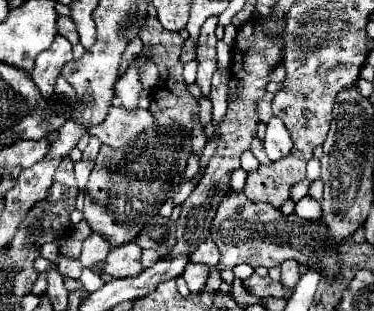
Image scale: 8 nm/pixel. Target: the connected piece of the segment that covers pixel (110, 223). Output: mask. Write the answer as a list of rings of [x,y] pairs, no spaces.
[[[147,18],[139,38],[143,40],[143,46],[151,46],[151,52],[155,52],[155,60],[151,60],[153,64],[157,64],[159,68],[159,80],[151,92],[151,114],[155,114],[155,130],[149,130],[147,134],[141,134],[137,140],[131,142],[131,146],[127,146],[127,150],[111,150],[109,146],[101,146],[97,160],[101,162],[103,158],[107,158],[107,168],[95,168],[97,176],[95,186],[91,186],[87,190],[85,196],[85,206],[83,206],[83,214],[87,224],[91,226],[91,230],[99,236],[103,236],[111,248],[115,246],[123,246],[131,240],[135,240],[139,236],[139,230],[153,218],[159,214],[159,208],[169,200],[169,196],[175,194],[175,188],[183,182],[183,172],[187,166],[187,160],[191,156],[191,130],[193,130],[193,120],[199,116],[199,104],[197,98],[191,96],[191,92],[187,90],[185,78],[183,78],[183,64],[179,64],[179,56],[181,56],[181,48],[183,48],[183,38],[179,32],[171,32],[171,30],[163,30],[163,26],[157,22],[157,18]]]

